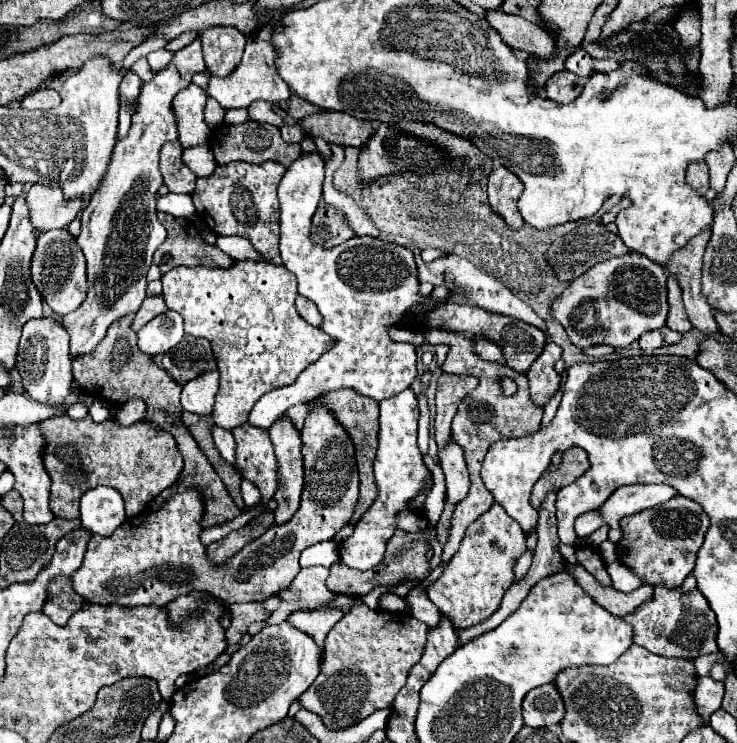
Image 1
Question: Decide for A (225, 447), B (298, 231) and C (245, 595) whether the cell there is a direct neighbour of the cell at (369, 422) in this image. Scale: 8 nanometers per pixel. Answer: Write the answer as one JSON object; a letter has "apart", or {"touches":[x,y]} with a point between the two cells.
{"A":"apart","B":{"touches":[355,391]},"C":{"touches":[354,451]}}

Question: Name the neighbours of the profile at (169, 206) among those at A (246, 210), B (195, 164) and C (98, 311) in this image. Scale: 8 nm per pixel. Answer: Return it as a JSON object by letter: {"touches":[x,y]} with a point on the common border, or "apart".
{"A":{"touches":[193,204]},"B":"apart","C":{"touches":[156,204]}}

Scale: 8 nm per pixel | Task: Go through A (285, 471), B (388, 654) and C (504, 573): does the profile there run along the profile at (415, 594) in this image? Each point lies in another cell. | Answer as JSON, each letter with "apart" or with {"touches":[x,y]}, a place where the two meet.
{"A":"apart","B":{"touches":[420,620]},"C":{"touches":[427,594]}}

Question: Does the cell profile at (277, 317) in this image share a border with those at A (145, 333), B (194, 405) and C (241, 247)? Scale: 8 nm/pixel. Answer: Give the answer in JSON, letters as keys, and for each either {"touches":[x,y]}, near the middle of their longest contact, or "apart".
{"A":{"touches":[181,317]},"B":{"touches":[217,392]},"C":{"touches":[251,260]}}

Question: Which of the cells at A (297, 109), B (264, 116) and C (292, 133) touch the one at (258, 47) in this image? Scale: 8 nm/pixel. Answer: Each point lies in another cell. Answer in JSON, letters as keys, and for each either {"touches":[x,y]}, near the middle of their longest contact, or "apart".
{"A":{"touches":[286,99]},"B":{"touches":[260,99]},"C":"apart"}

